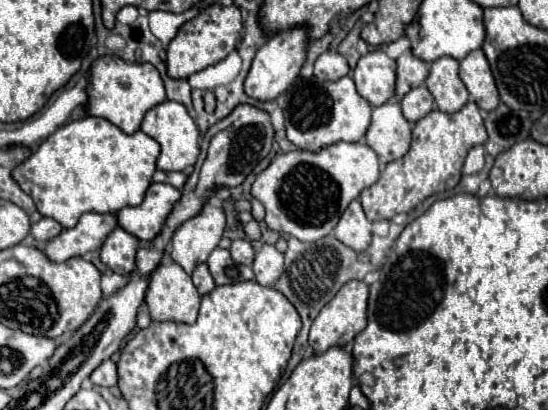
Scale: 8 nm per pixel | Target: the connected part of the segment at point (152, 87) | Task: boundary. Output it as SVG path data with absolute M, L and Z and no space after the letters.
M104 55L92 63L90 77L92 85L88 85L88 115L104 117L128 135L140 129L148 109L166 101L162 77L152 63L126 63L120 57Z

